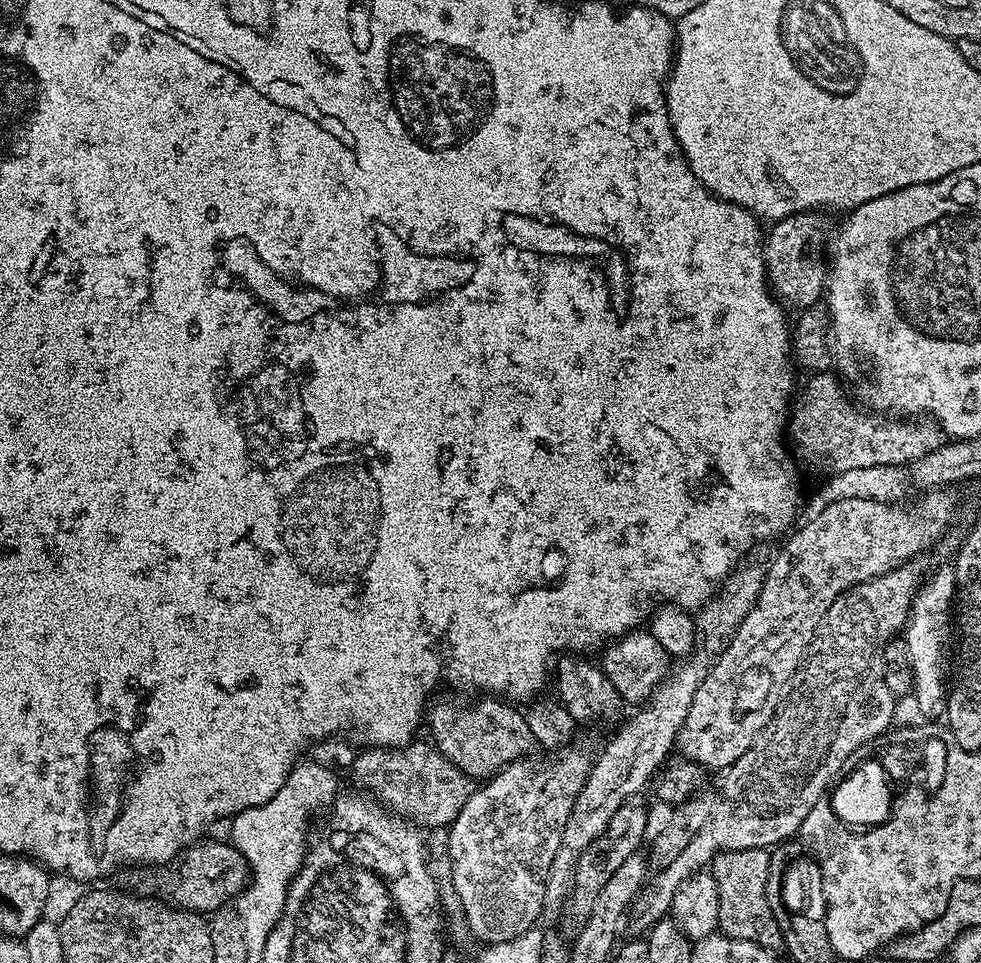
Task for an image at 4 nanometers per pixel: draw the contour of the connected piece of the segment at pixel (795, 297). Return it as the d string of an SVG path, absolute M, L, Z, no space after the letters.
M819 211L801 212L786 217L785 220L777 220L771 225L772 233L767 233L764 245L764 267L768 274L768 282L771 291L785 305L793 306L796 310L808 308L811 304L819 301L822 289L826 284L826 260L820 257L820 215Z

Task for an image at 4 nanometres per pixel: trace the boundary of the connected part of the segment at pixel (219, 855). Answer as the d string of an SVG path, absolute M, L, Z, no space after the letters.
M211 838L191 844L167 864L153 867L151 870L133 872L136 873L128 880L129 889L140 894L156 894L156 891L160 891L159 895L171 907L201 914L215 913L221 906L235 901L247 888L250 879L248 863L243 854L237 848L233 848L231 843Z

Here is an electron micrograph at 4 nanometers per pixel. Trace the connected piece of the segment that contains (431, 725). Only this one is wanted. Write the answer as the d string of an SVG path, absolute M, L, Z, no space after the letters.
M500 698L473 700L476 700L473 704L455 704L452 700L440 700L436 704L435 701L427 709L426 728L432 731L431 739L447 760L473 781L484 782L515 760L531 757L538 745L534 734L530 734L530 726L526 726L523 711L515 703Z

